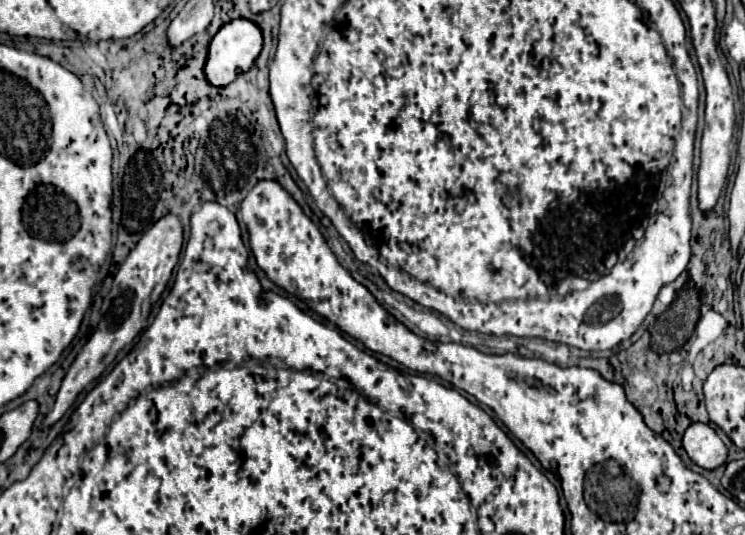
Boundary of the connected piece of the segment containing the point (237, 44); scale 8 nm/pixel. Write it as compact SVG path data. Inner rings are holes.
M240 18L240 20L232 20L232 22L224 24L218 30L218 34L214 36L214 40L210 42L208 58L204 64L206 80L212 86L228 86L232 80L236 80L240 74L244 74L246 70L252 68L260 50L262 50L262 32L254 22Z

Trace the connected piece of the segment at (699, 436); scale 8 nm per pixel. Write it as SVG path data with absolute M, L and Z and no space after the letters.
M690 424L682 440L686 454L694 464L706 470L714 470L726 462L726 446L708 424Z

